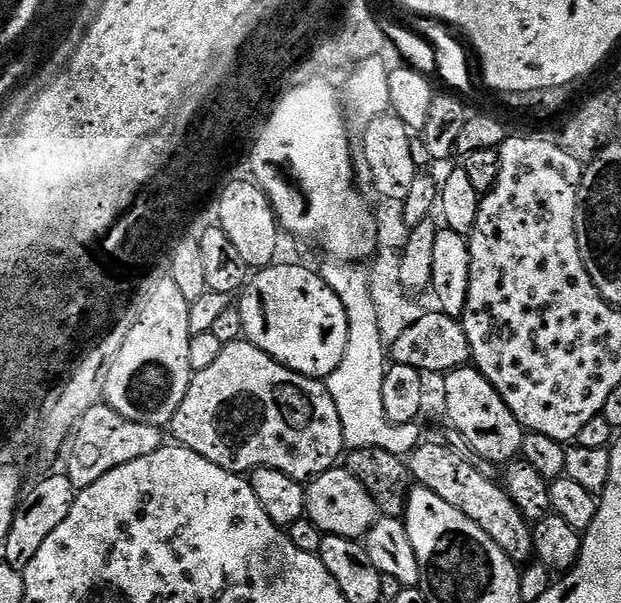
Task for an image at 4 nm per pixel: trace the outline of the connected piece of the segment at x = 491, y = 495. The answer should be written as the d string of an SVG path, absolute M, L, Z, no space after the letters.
M423 442L418 445L407 460L410 477L418 485L425 486L435 492L441 500L446 500L451 507L463 512L484 534L484 537L506 554L515 564L532 559L532 529L508 494L497 483L489 480L473 465L465 462L451 449L435 442Z

